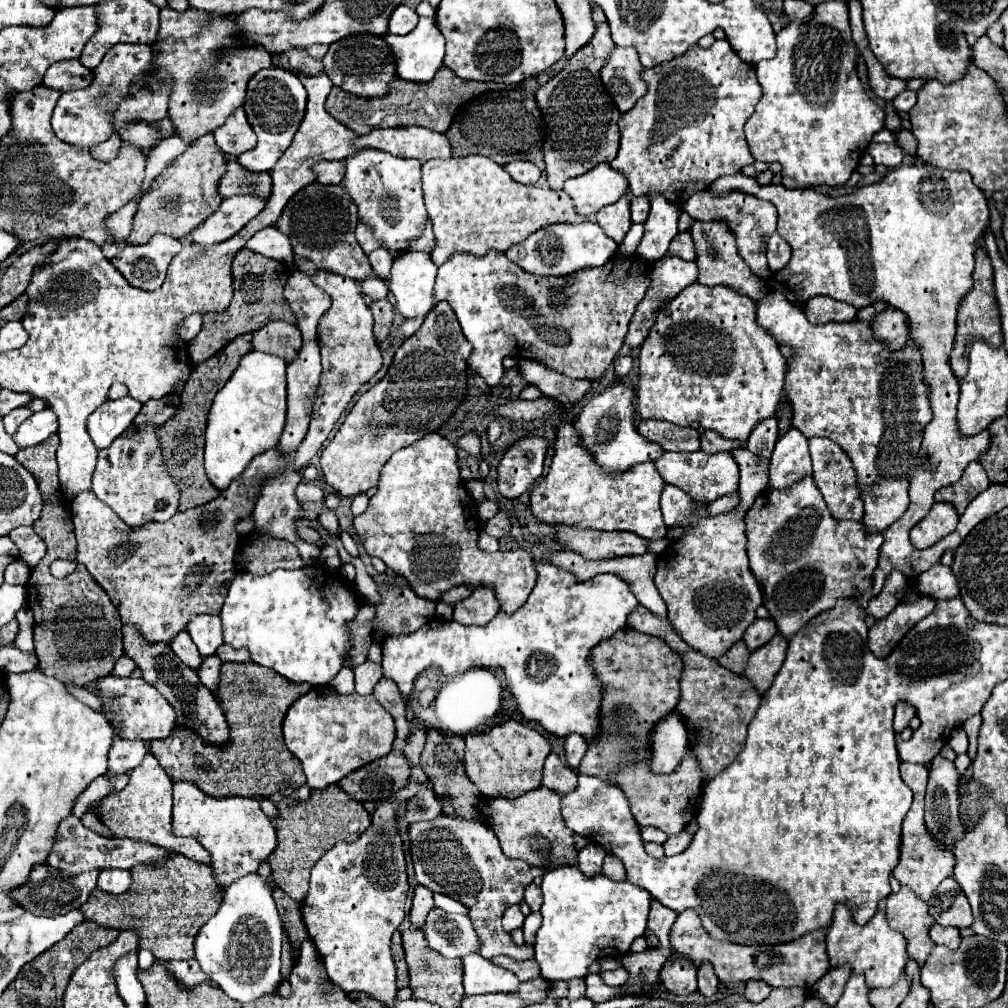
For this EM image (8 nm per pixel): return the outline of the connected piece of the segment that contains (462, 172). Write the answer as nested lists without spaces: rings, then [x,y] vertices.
[[[486,156],[428,160],[422,164],[422,188],[426,210],[434,224],[436,248],[430,258],[436,266],[444,264],[452,252],[472,252],[476,256],[492,248],[502,252],[550,222],[590,220],[574,212],[572,200],[562,190],[518,184]]]

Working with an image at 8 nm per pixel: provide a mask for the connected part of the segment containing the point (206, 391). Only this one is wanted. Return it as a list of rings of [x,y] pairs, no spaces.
[[[244,334],[244,336],[238,336],[238,338],[230,340],[222,348],[222,352],[214,354],[212,358],[208,358],[202,364],[196,364],[190,378],[188,378],[188,382],[186,382],[186,386],[184,386],[184,390],[182,390],[182,394],[180,394],[180,408],[176,410],[176,416],[156,428],[156,436],[158,436],[158,442],[160,442],[162,454],[164,454],[164,464],[166,464],[168,472],[172,474],[172,480],[180,488],[180,506],[178,506],[178,510],[188,510],[192,506],[200,506],[200,504],[210,502],[212,498],[216,498],[220,494],[208,482],[208,478],[204,474],[204,466],[202,466],[206,418],[208,418],[208,410],[210,410],[210,404],[214,400],[214,394],[232,376],[234,368],[238,366],[240,356],[244,356],[250,350],[252,350],[250,338],[248,338],[248,334]]]

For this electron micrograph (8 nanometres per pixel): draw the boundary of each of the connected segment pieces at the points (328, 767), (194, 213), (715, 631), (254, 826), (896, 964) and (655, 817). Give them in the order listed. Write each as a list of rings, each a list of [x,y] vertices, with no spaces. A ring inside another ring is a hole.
[[[316,686],[298,698],[284,718],[282,734],[288,750],[302,762],[308,786],[314,790],[336,784],[364,764],[386,756],[396,738],[394,718],[372,694],[338,696],[330,686]]]
[[[200,136],[152,182],[148,194],[144,194],[144,198],[138,204],[138,210],[134,214],[134,228],[126,242],[148,242],[148,238],[158,232],[168,234],[172,238],[188,236],[194,228],[198,228],[208,216],[212,216],[218,210],[222,198],[216,194],[216,186],[224,170],[226,160],[214,142],[214,136]]]
[[[748,448],[732,450],[742,470],[740,502],[730,512],[718,516],[700,516],[696,502],[686,492],[672,492],[666,484],[660,506],[666,524],[688,524],[686,534],[670,542],[668,550],[658,556],[654,584],[668,606],[668,620],[676,634],[696,652],[708,658],[720,658],[728,646],[738,642],[744,630],[756,620],[756,608],[762,604],[760,586],[748,568],[746,554],[746,522],[744,516],[752,508],[756,496],[768,486],[770,460]]]
[[[174,782],[172,834],[192,836],[212,854],[212,870],[222,888],[244,874],[256,872],[258,864],[266,860],[276,848],[276,830],[270,818],[262,812],[258,800],[246,796],[204,796],[204,792],[198,790],[192,782]]]
[[[836,904],[832,924],[826,932],[826,950],[830,956],[830,964],[850,964],[854,972],[866,974],[866,984],[870,988],[888,988],[896,982],[896,978],[904,972],[904,964],[908,958],[906,938],[892,930],[886,920],[886,912],[878,908],[878,912],[870,918],[868,924],[860,926],[852,920],[848,908],[844,904]]]
[[[622,628],[592,650],[592,664],[594,664],[596,678],[602,684],[600,726],[598,726],[596,736],[588,742],[588,752],[582,758],[578,772],[588,774],[588,776],[598,776],[598,778],[608,778],[618,788],[622,788],[622,792],[626,794],[630,802],[632,816],[640,826],[660,828],[668,836],[684,830],[690,824],[690,820],[698,814],[700,800],[702,800],[702,786],[704,786],[702,770],[692,748],[686,750],[682,762],[670,774],[656,774],[650,766],[652,732],[656,724],[668,714],[672,714],[680,702],[680,676],[684,670],[682,658],[672,648],[668,648],[668,644],[664,644],[662,638],[642,634],[632,628]]]

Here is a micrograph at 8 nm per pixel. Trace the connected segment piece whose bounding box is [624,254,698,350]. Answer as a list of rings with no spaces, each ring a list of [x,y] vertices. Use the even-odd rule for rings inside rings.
[[[666,254],[660,262],[656,262],[654,268],[652,268],[652,272],[650,272],[652,284],[650,284],[650,288],[648,288],[644,300],[636,306],[636,312],[634,312],[634,316],[632,316],[628,334],[626,334],[626,338],[624,338],[624,346],[630,348],[630,350],[638,348],[638,346],[644,342],[644,338],[648,336],[648,330],[652,328],[652,324],[654,324],[654,320],[656,320],[656,314],[658,314],[672,298],[676,298],[686,286],[694,284],[696,278],[698,278],[698,264],[696,264],[694,260],[692,260],[692,262],[686,262],[686,260],[682,260],[682,258],[674,256],[674,254]]]

